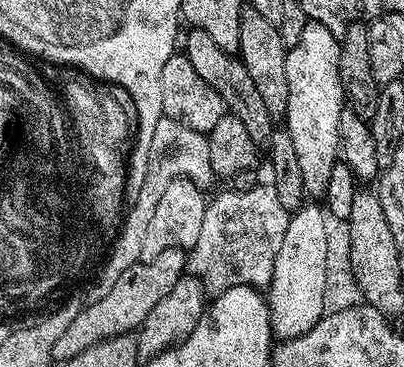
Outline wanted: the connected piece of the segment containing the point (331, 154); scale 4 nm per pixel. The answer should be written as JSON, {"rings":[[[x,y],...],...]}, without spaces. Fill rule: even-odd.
{"rings":[[[310,21],[303,28],[303,36],[299,36],[299,44],[288,47],[287,50],[287,108],[283,115],[284,129],[288,130],[292,142],[295,144],[295,153],[303,171],[303,184],[306,195],[313,200],[324,199],[327,192],[327,180],[331,177],[331,168],[339,160],[341,141],[339,140],[339,116],[346,109],[347,99],[345,89],[339,76],[339,52],[341,42],[333,35],[330,27]]]}

